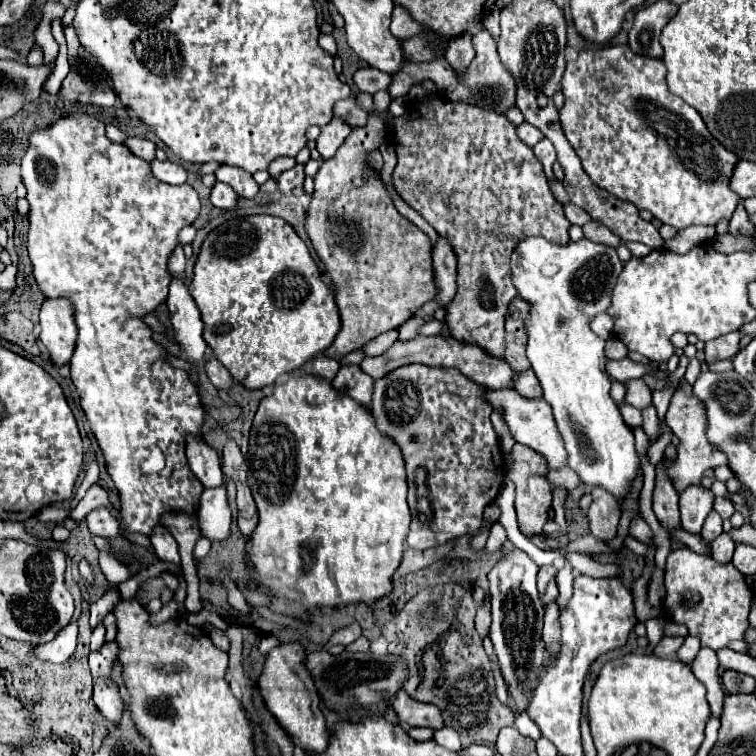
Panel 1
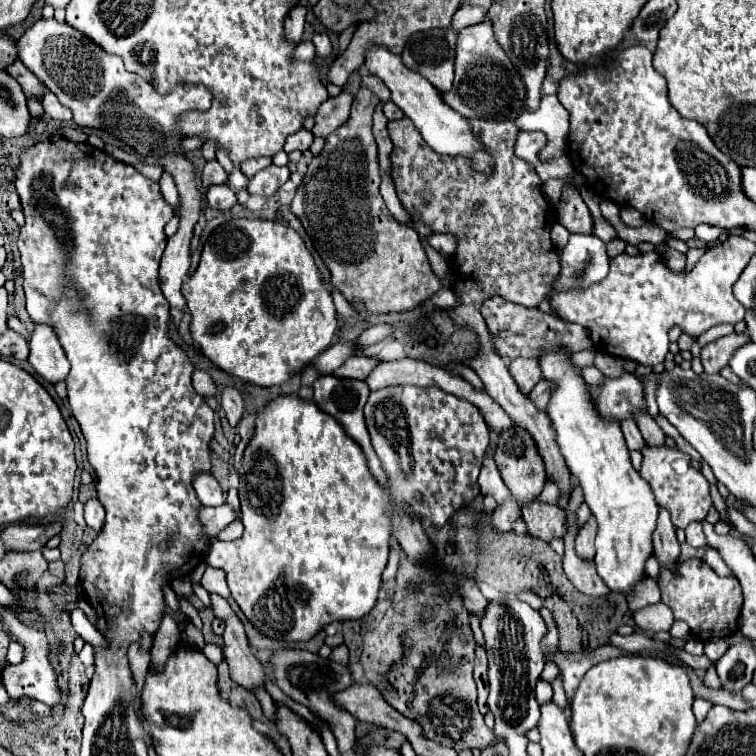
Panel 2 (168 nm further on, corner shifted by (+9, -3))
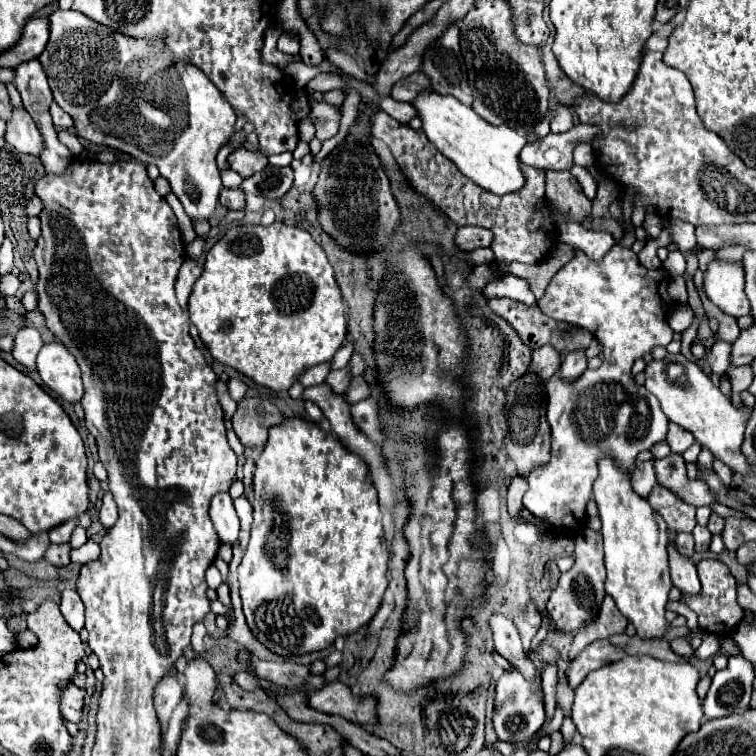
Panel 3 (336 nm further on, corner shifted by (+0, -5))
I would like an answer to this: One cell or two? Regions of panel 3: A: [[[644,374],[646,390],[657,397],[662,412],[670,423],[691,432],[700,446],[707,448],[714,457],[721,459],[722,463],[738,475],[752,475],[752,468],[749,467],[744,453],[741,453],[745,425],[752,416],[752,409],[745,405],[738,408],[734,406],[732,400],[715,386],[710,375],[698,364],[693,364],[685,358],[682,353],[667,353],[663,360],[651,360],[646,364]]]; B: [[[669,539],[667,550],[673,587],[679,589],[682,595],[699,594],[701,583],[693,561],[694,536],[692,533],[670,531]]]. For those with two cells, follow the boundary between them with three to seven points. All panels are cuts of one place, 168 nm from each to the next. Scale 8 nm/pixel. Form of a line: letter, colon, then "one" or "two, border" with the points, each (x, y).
A: one
B: two, border (676, 533), (672, 539), (674, 546), (680, 553), (692, 559)

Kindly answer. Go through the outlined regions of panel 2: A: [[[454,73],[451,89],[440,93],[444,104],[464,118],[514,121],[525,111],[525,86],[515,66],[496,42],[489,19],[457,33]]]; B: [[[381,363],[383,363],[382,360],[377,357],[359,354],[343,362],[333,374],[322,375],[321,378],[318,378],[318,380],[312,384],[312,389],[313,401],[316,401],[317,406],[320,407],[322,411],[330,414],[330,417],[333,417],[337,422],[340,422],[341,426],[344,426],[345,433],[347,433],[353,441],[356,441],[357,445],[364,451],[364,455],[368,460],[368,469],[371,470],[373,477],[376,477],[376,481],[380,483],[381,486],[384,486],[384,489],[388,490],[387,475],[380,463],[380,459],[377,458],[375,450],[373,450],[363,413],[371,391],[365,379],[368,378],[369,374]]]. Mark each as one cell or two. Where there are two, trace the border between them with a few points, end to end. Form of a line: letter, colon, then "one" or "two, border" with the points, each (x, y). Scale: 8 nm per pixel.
A: one
B: two, border (332, 374), (348, 377), (364, 381)

